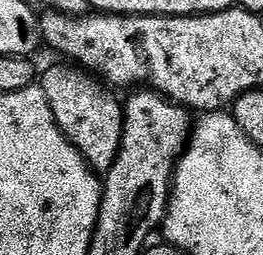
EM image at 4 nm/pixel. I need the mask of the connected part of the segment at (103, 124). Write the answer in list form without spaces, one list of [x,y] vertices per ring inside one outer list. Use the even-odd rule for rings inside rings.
[[[57,61],[57,64],[40,74],[39,84],[45,91],[53,117],[87,164],[94,171],[103,175],[114,164],[120,151],[123,138],[123,105],[93,73],[74,64]]]

